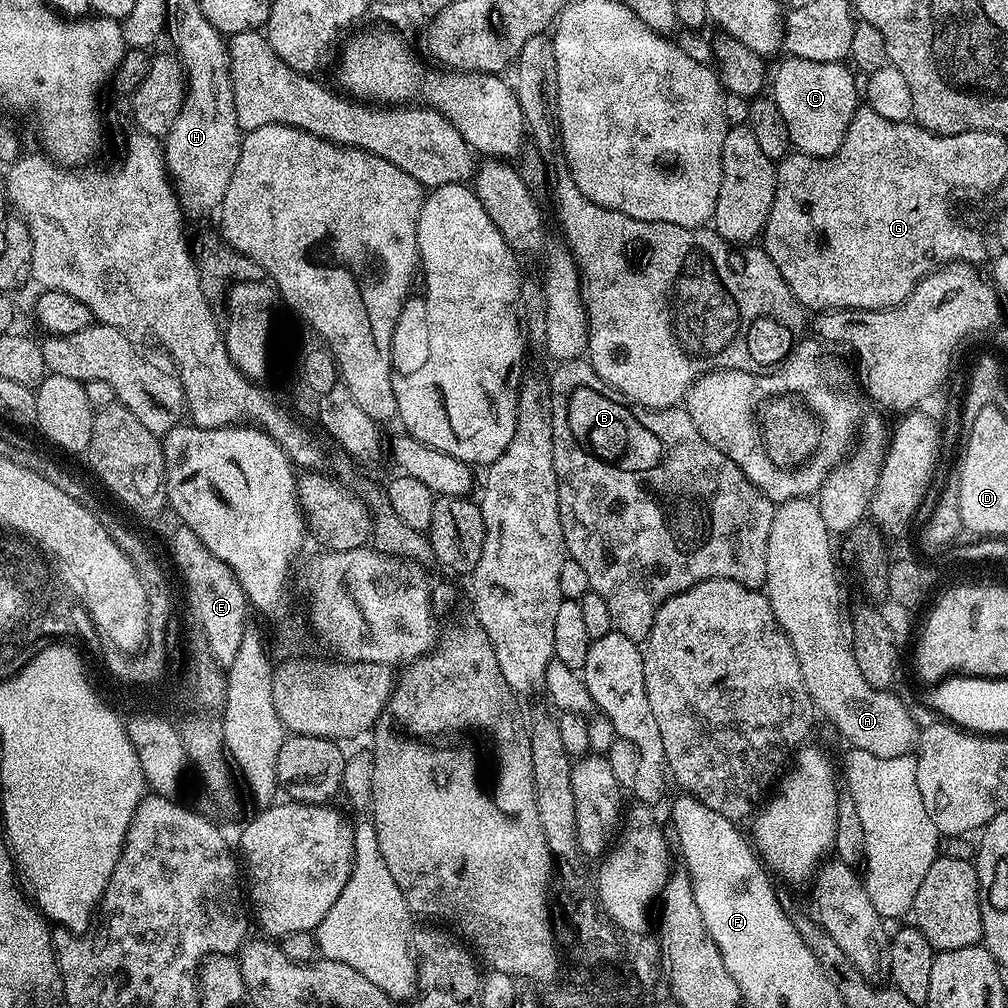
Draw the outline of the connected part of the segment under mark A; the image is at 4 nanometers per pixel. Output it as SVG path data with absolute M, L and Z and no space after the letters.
M801 498L798 500L785 500L777 507L774 514L774 522L770 522L770 538L768 539L768 549L766 550L766 578L764 579L764 588L770 606L774 610L774 618L778 622L778 626L788 635L790 646L794 648L794 654L798 660L798 666L802 672L802 682L806 682L806 690L810 694L813 704L816 705L819 715L824 716L845 736L851 747L861 748L870 754L878 754L879 756L906 756L909 755L910 748L908 744L912 744L916 740L918 734L917 723L913 719L913 713L910 708L903 704L896 696L891 696L892 692L883 688L875 688L867 684L862 673L858 670L858 665L854 660L852 653L851 639L846 635L846 620L840 617L840 580L836 577L836 560L832 557L832 544L830 541L830 533L826 522L822 522L822 514L820 513L819 503L812 498Z

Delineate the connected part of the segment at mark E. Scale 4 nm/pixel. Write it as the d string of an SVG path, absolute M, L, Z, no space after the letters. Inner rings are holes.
M186 527L177 528L175 534L170 537L172 544L172 560L188 587L188 604L196 615L196 624L205 634L208 643L207 650L213 658L222 666L231 666L236 662L238 646L242 642L248 620L248 608L250 601L242 590L238 578L222 562L202 546L198 534L194 534Z

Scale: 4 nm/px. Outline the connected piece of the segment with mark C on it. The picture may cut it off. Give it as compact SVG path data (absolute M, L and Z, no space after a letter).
M797 56L784 58L776 68L776 73L770 76L770 95L782 114L782 122L786 122L789 145L795 151L804 152L807 156L833 156L842 146L846 138L846 130L854 118L858 107L858 84L852 77L853 69L847 63L841 62L810 62Z

